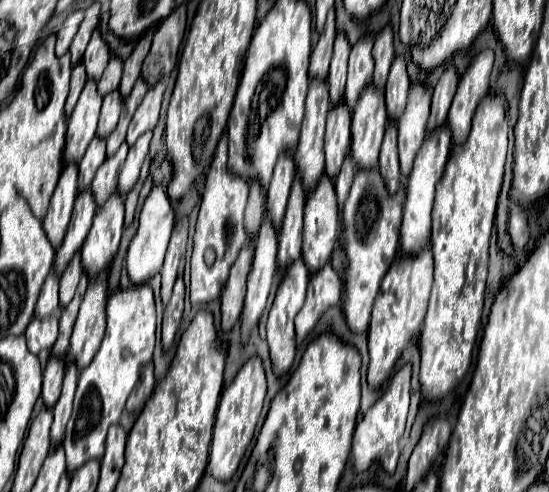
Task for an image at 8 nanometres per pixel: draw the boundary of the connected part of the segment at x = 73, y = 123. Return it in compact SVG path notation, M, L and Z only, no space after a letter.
M88 79L86 87L68 119L68 131L66 131L66 143L62 151L62 163L78 163L86 147L96 135L96 123L102 107L102 97L96 91L96 81Z

